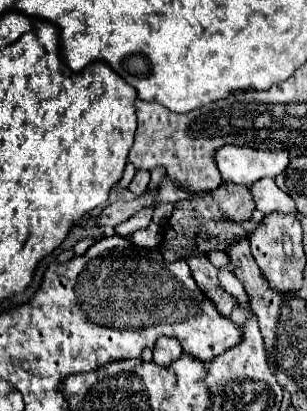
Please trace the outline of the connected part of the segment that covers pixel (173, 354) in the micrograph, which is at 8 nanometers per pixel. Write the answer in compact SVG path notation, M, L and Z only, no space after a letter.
M161 337L157 341L157 347L153 351L153 361L157 365L171 365L173 361L177 361L177 357L181 357L183 349L179 345L177 339L169 339L169 337Z

